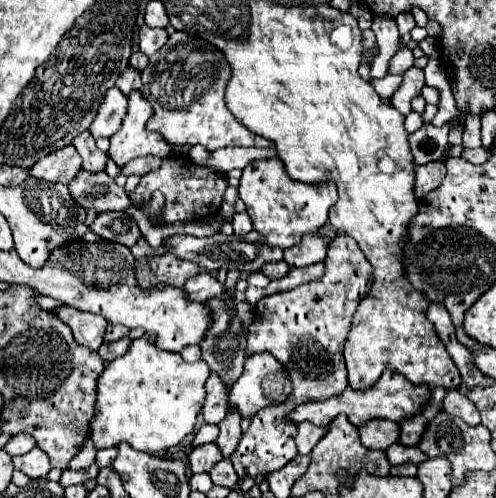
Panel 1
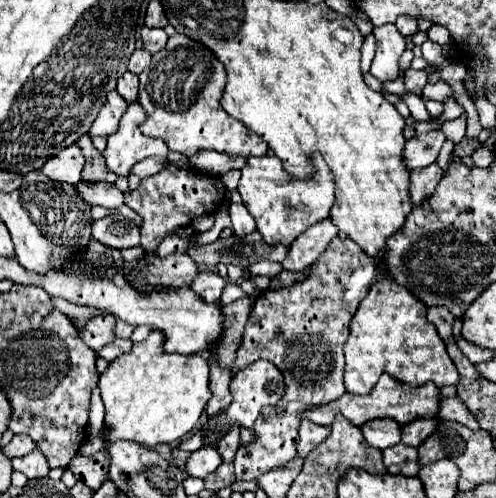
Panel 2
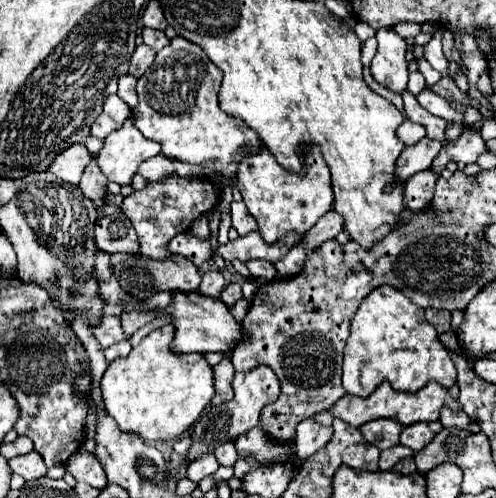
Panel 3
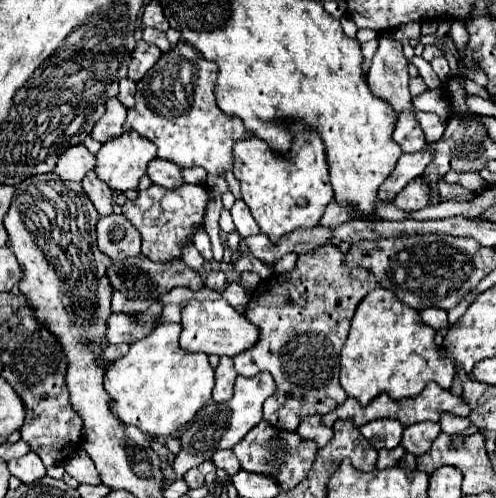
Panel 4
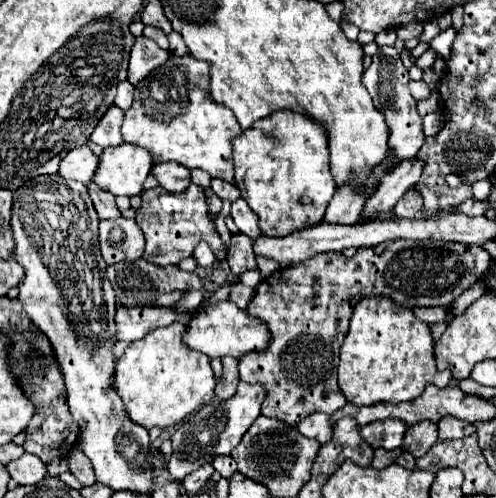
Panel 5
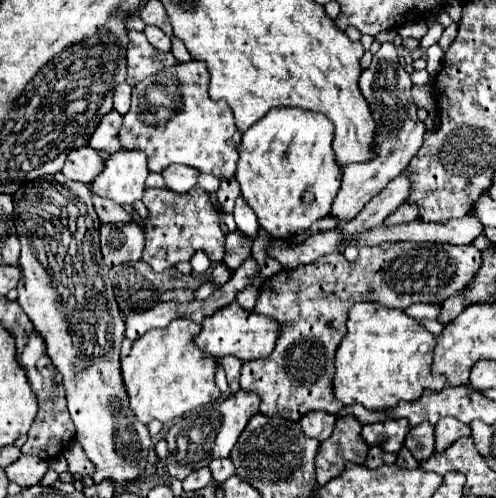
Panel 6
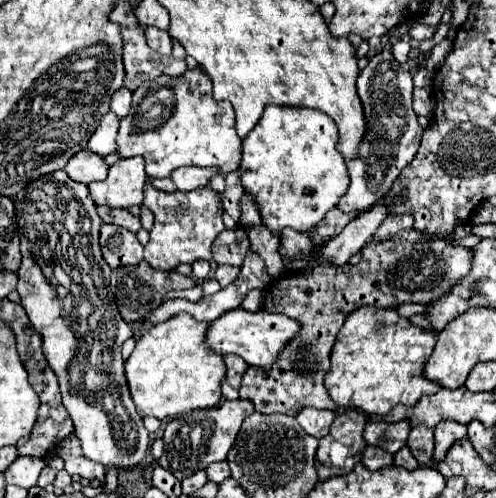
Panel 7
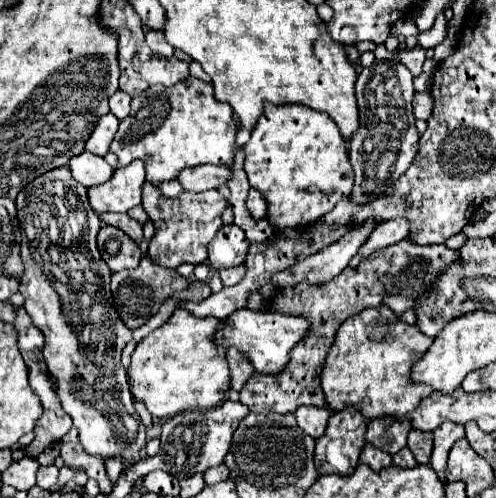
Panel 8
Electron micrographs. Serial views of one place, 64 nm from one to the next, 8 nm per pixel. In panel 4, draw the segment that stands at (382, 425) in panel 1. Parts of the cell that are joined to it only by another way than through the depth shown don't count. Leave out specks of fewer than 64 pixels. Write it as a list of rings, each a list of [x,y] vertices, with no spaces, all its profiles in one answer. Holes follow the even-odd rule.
[[[374,420],[372,424],[364,424],[360,428],[362,436],[374,446],[374,448],[396,448],[400,444],[404,426],[398,420]]]

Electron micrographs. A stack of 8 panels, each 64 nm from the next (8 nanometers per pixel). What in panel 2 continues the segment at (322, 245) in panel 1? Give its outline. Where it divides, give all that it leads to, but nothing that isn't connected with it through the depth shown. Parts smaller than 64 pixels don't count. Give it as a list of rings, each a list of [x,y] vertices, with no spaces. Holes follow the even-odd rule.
[[[330,218],[322,220],[320,224],[314,224],[312,228],[308,228],[308,232],[302,232],[292,242],[290,252],[288,252],[286,260],[282,262],[282,268],[294,270],[294,272],[306,270],[310,264],[314,264],[318,260],[318,256],[324,252],[324,248],[336,234],[338,234],[338,228],[334,226],[334,222]]]

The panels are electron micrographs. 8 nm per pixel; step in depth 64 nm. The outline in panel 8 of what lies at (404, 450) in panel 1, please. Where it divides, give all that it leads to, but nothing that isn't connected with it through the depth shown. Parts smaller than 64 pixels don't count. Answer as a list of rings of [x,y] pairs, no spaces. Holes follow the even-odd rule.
[[[366,444],[362,454],[360,454],[360,462],[368,464],[372,470],[382,470],[386,466],[392,464],[392,458],[386,454],[386,452],[380,452],[378,448],[372,448],[372,444]]]

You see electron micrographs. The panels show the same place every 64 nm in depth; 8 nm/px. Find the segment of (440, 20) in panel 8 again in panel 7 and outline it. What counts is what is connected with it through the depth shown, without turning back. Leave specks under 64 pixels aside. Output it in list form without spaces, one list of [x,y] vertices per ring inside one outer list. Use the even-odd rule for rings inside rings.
[[[416,22],[414,28],[410,28],[408,34],[410,34],[416,42],[424,42],[424,40],[432,40],[434,34],[436,34],[436,30],[438,30],[438,26],[426,26],[426,24]]]

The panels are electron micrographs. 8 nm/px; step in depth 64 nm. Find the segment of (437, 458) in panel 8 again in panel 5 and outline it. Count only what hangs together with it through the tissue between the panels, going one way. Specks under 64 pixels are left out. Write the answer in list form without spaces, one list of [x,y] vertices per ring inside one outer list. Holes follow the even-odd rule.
[[[444,416],[444,420],[438,422],[438,440],[440,442],[456,440],[456,438],[466,438],[466,436],[470,436],[474,432],[476,432],[476,428],[470,422],[456,420],[452,416]]]

